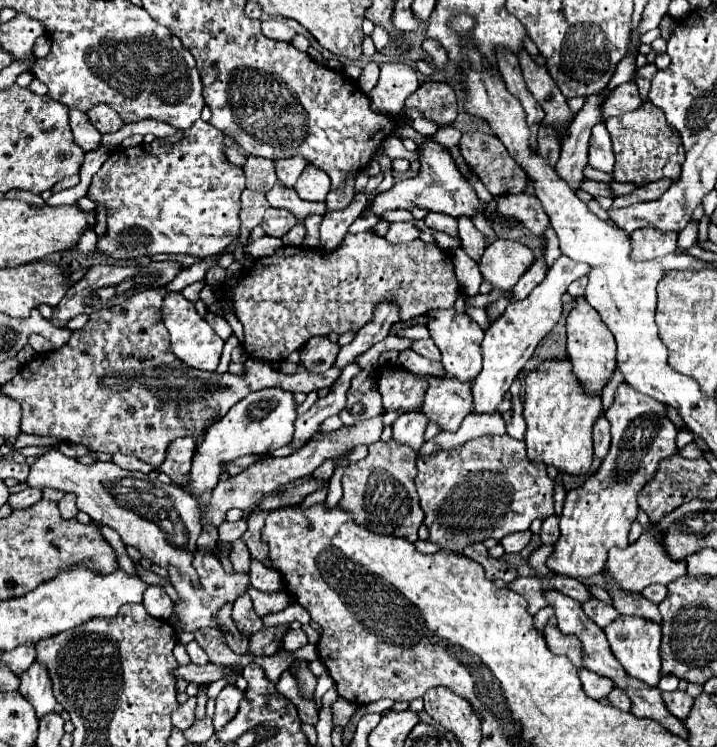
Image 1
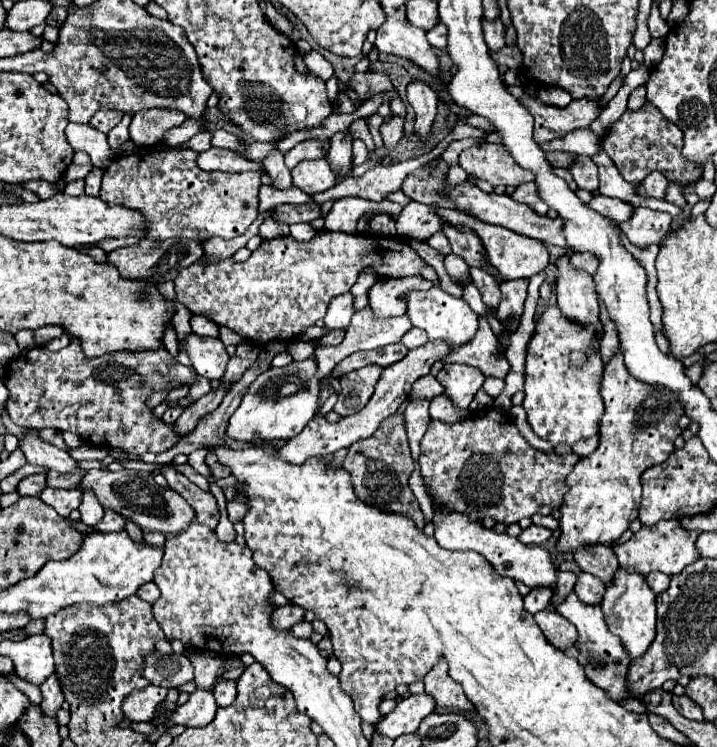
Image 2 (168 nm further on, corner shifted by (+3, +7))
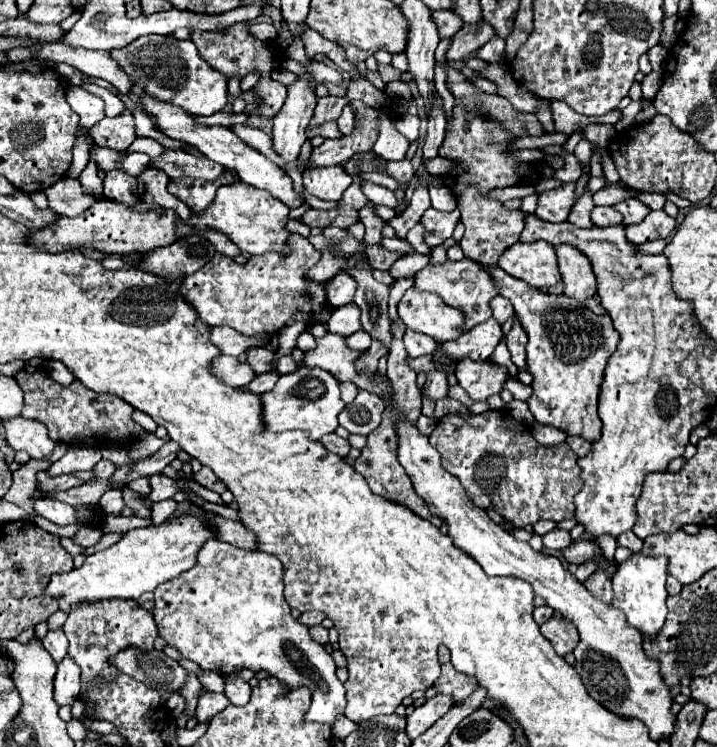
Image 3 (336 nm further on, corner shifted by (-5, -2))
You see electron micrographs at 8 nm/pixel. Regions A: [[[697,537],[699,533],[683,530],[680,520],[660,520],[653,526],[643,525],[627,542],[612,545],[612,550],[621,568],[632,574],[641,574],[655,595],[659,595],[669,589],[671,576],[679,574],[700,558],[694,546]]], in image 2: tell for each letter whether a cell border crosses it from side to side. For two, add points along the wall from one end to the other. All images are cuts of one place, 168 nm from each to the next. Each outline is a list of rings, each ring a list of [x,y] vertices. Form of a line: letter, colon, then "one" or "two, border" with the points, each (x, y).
A: two, border (643, 576), (655, 570), (666, 573), (670, 577)

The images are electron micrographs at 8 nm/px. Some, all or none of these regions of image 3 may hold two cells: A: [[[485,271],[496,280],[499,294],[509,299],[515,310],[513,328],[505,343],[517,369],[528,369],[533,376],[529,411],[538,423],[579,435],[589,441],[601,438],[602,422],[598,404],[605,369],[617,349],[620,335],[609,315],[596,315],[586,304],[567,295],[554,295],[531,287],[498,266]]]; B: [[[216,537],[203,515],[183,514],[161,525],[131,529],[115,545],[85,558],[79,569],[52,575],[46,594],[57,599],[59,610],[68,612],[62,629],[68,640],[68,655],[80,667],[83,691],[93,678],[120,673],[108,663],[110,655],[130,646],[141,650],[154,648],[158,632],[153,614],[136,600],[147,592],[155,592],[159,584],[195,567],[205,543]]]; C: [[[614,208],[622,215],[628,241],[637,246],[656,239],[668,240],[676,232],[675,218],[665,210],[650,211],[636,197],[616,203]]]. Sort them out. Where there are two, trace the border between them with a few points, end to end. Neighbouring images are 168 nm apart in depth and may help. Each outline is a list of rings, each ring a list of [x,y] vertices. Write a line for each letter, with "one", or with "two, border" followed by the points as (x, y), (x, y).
A: two, border (514, 316), (520, 322), (527, 337), (525, 359), (528, 368)
B: two, border (135, 600), (111, 597), (99, 601), (84, 601), (79, 602), (68, 612)
C: two, border (650, 211), (639, 222), (625, 226)

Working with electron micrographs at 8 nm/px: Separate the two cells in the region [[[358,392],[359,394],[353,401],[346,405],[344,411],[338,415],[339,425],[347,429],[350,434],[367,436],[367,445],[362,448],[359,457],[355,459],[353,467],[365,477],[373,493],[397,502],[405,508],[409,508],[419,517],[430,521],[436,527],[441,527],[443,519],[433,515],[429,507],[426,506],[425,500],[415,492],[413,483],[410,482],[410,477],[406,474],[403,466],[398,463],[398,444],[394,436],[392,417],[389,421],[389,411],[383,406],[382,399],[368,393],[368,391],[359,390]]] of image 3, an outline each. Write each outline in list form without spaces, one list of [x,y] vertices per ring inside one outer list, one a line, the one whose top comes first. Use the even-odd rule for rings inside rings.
[[[364,390],[358,392],[353,401],[338,415],[339,425],[350,434],[368,436],[380,427],[383,413],[387,409],[377,395]]]
[[[384,411],[380,427],[367,436],[367,445],[362,448],[359,457],[355,459],[353,467],[360,475],[365,477],[373,493],[382,495],[382,497],[386,497],[390,501],[397,502],[405,506],[405,508],[409,508],[410,511],[413,511],[413,513],[419,515],[419,517],[430,521],[433,525],[436,525],[436,527],[441,527],[443,519],[437,517],[437,515],[433,515],[429,507],[426,506],[425,500],[419,497],[415,492],[413,483],[410,482],[410,477],[406,474],[403,466],[398,463],[398,444],[394,436],[392,417],[389,421],[388,415],[389,411]]]

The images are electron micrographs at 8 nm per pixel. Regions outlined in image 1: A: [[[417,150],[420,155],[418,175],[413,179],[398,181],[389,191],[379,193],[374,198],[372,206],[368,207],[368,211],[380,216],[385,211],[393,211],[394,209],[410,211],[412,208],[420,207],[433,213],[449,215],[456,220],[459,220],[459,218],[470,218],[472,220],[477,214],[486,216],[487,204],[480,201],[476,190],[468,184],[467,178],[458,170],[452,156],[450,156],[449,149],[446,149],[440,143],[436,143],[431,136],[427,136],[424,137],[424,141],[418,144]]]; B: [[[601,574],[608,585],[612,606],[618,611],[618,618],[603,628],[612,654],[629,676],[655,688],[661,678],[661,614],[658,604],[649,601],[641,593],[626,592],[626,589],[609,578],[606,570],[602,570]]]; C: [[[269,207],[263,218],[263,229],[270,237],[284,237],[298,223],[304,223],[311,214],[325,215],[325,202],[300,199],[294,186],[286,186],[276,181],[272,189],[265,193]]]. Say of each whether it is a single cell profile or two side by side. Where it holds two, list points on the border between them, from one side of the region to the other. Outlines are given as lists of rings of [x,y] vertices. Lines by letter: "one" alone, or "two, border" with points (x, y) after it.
A: one
B: two, border (618, 614), (639, 615), (660, 624)
C: two, border (269, 207), (286, 208), (299, 222)

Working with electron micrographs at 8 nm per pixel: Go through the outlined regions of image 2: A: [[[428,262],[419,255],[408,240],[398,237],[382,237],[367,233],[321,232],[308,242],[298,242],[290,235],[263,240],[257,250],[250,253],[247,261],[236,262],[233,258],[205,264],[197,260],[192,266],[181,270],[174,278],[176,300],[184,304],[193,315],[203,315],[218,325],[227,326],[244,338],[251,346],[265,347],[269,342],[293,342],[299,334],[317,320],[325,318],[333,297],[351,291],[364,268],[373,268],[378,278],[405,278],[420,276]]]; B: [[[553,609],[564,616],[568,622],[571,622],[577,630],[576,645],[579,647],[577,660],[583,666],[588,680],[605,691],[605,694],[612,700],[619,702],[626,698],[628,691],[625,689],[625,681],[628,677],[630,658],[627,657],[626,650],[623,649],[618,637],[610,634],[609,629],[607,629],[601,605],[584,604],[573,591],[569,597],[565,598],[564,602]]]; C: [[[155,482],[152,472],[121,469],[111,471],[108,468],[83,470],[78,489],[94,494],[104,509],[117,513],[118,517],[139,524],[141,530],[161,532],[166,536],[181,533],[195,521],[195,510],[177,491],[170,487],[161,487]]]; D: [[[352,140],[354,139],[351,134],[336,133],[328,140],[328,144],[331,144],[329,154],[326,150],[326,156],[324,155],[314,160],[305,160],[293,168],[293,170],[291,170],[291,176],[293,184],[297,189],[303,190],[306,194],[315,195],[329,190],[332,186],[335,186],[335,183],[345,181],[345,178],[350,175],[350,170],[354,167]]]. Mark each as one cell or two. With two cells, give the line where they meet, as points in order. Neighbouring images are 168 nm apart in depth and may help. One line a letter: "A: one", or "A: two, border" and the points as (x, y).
A: one
B: one
C: one
D: two, border (326, 155), (331, 169), (336, 182)

